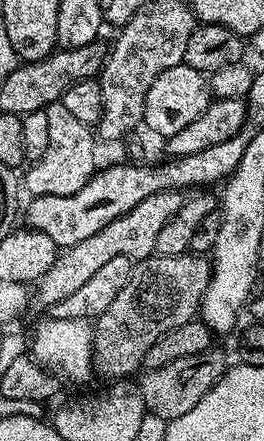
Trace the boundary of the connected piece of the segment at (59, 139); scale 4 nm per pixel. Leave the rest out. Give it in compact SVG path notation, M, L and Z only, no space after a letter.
M60 102L49 104L45 110L48 114L48 150L44 150L41 158L33 161L25 169L25 172L27 171L26 180L24 176L25 191L27 188L31 197L76 194L76 190L80 190L80 186L89 182L96 171L96 165L94 165L95 133L91 125L78 121L72 115L72 110L68 110L68 106Z

